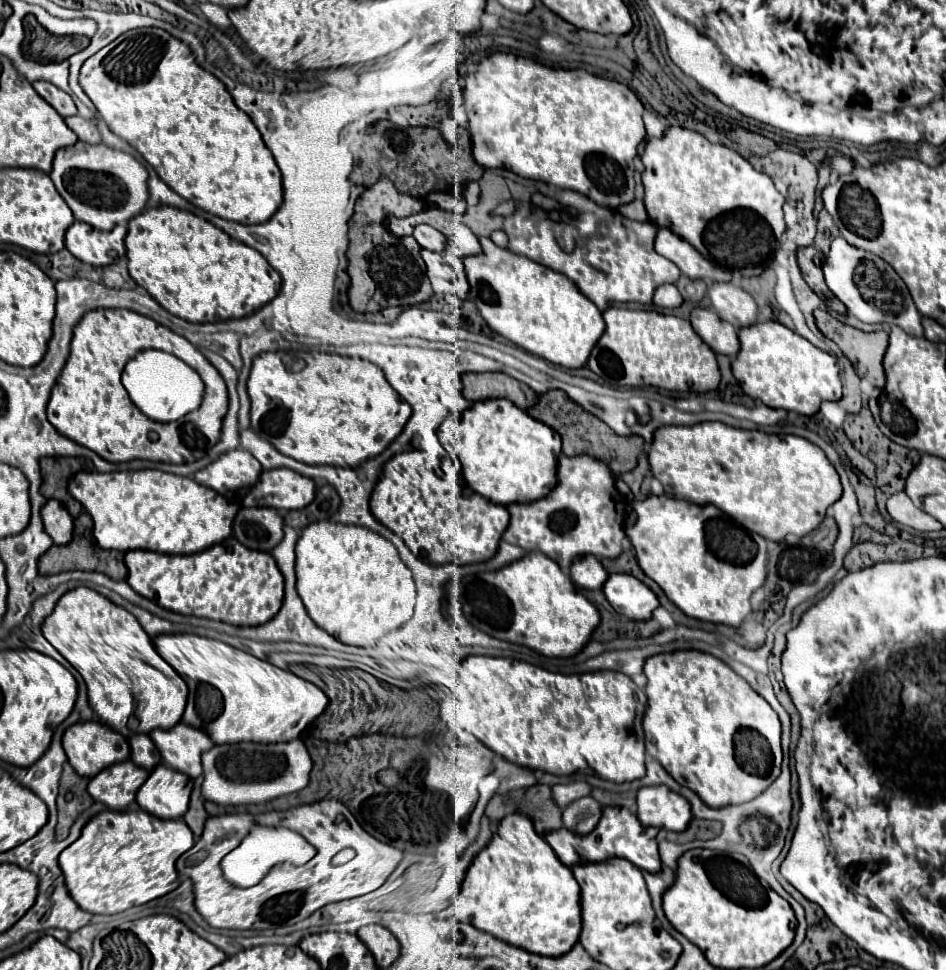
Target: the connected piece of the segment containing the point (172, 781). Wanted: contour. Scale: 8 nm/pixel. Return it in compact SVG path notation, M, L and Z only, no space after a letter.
M156 766L136 794L142 810L158 818L182 818L188 810L192 778L172 768Z

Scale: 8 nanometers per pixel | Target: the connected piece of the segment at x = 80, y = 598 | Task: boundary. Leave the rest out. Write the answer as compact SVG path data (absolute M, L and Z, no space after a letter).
M90 588L66 592L42 624L42 634L80 672L98 720L130 738L156 728L170 730L182 720L188 686L154 650L138 620Z

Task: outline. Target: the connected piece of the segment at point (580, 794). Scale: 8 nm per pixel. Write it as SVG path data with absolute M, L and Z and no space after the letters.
M568 782L568 784L556 784L556 786L552 786L552 796L554 796L554 802L560 808L566 808L570 802L588 796L590 790L592 788L590 788L588 782Z

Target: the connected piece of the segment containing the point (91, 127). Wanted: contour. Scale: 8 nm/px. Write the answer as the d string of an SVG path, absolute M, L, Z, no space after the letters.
M80 116L66 118L68 128L86 144L100 144L100 132L92 120L84 120Z

